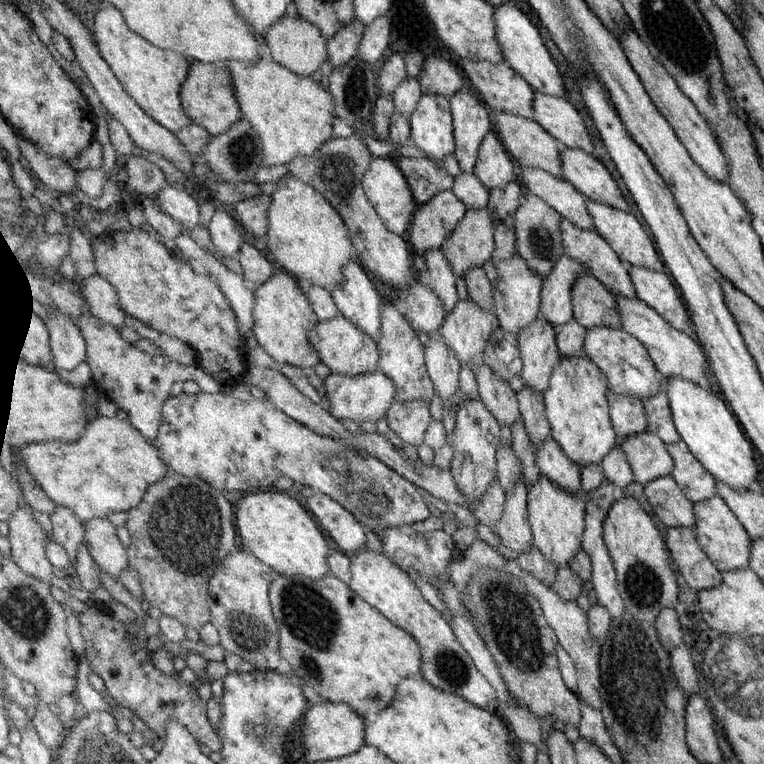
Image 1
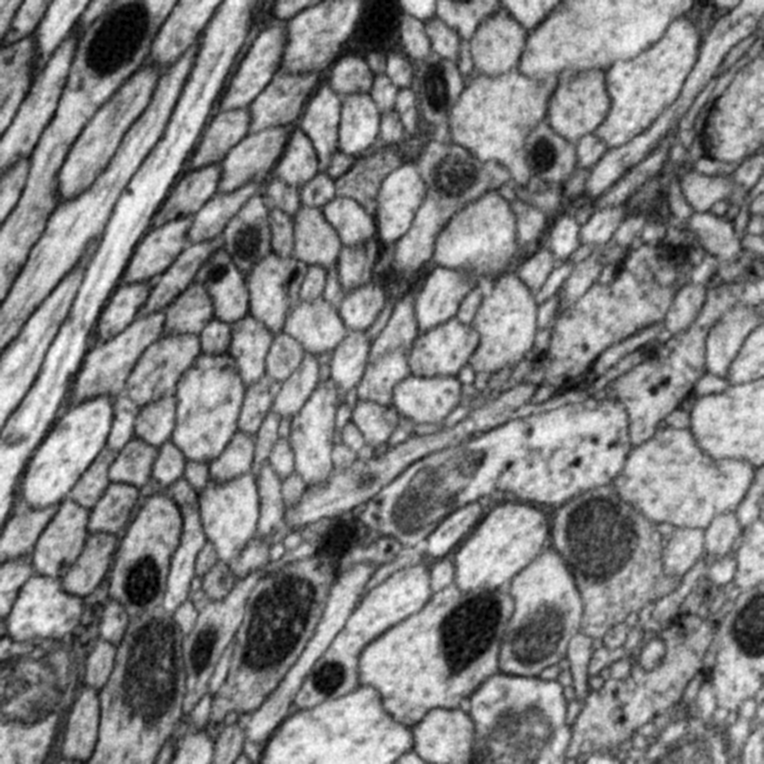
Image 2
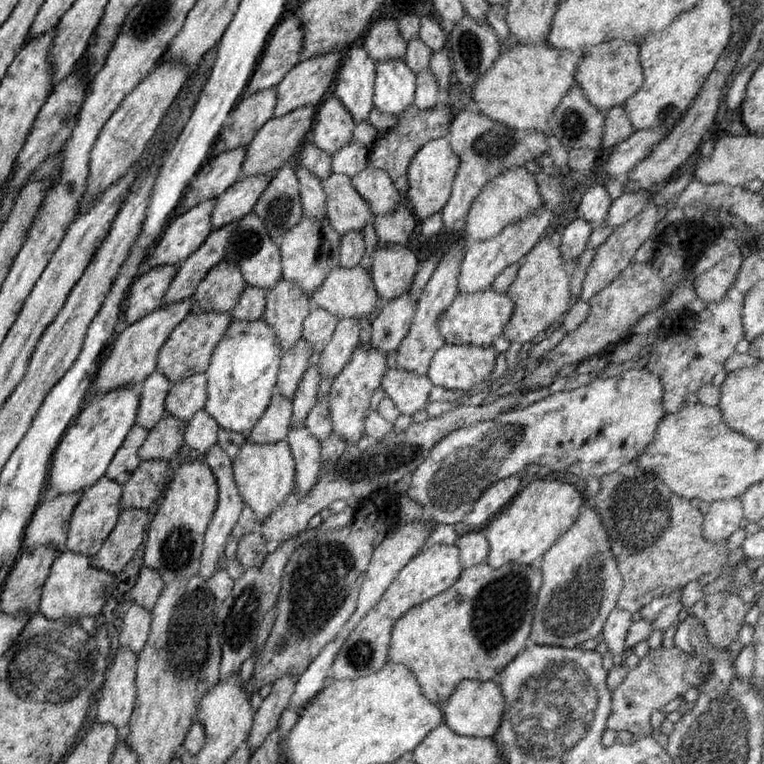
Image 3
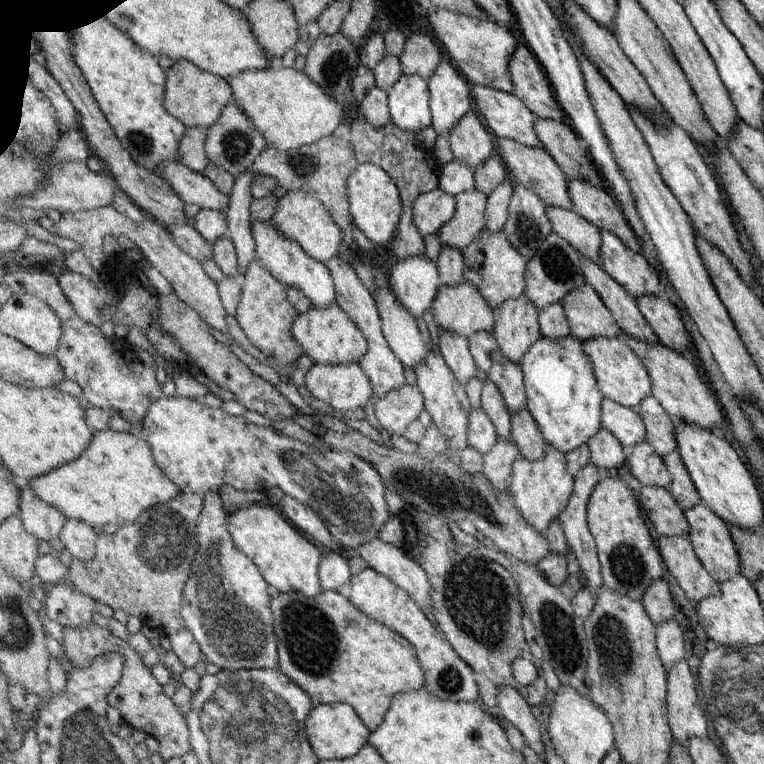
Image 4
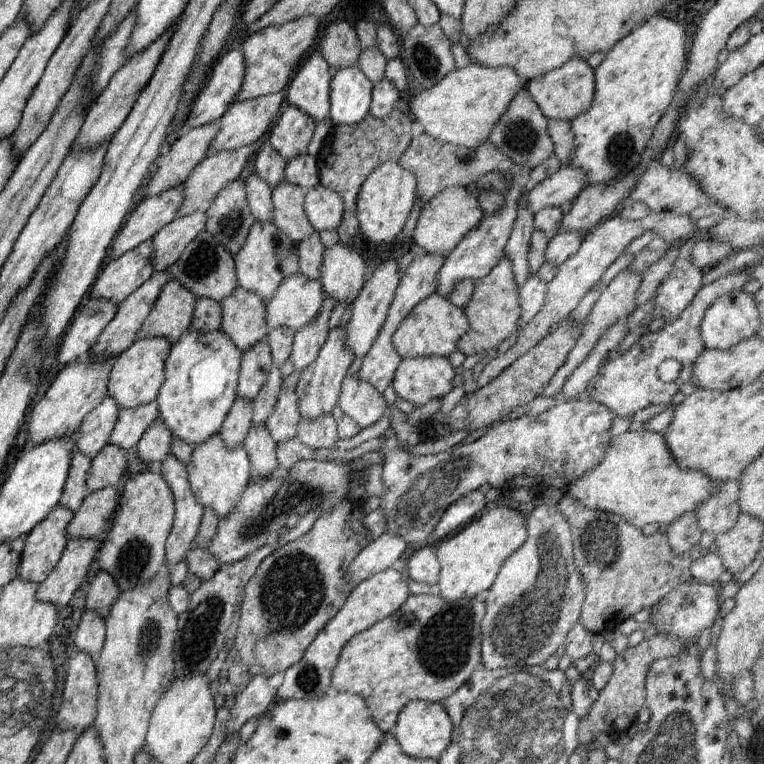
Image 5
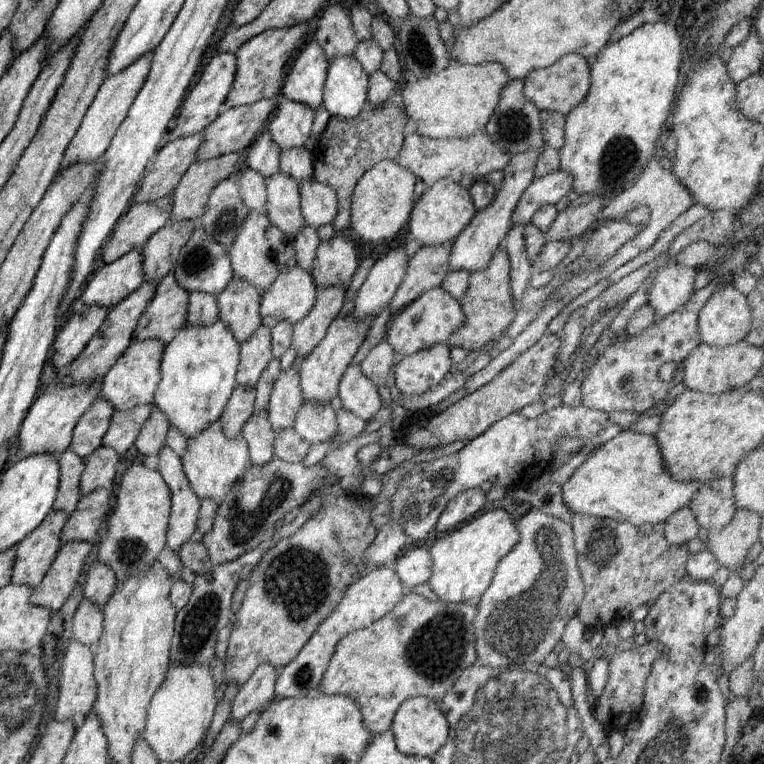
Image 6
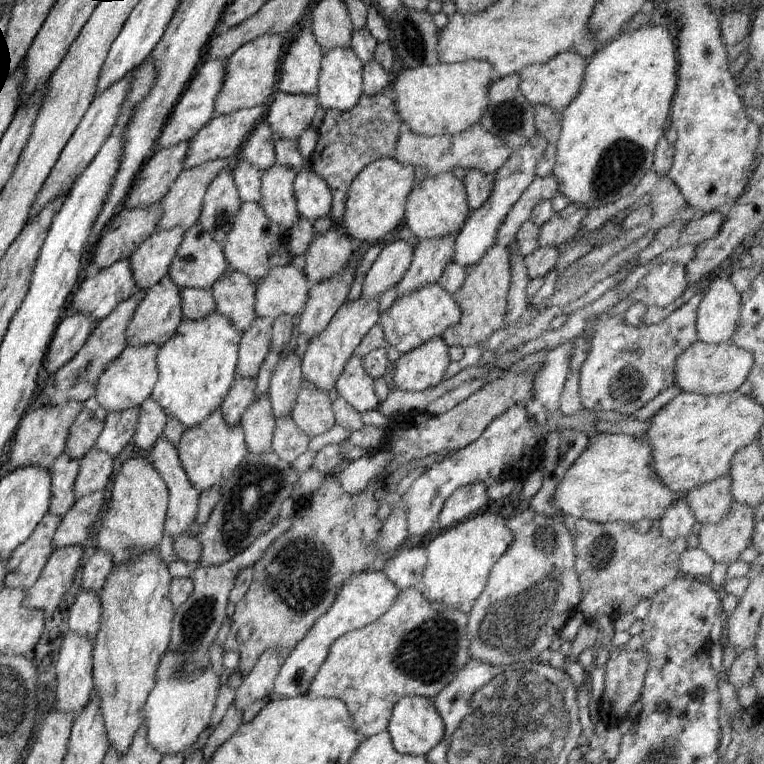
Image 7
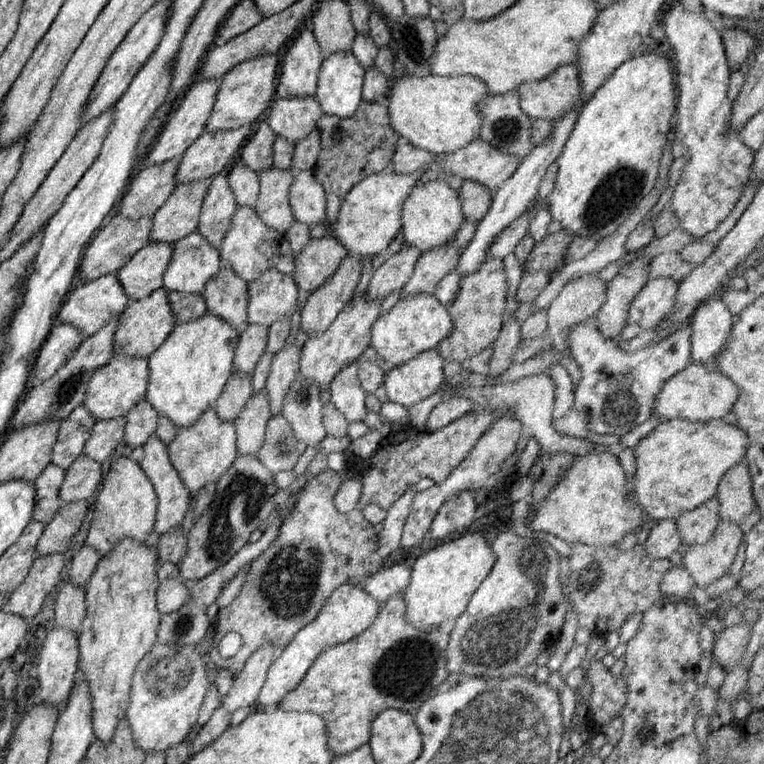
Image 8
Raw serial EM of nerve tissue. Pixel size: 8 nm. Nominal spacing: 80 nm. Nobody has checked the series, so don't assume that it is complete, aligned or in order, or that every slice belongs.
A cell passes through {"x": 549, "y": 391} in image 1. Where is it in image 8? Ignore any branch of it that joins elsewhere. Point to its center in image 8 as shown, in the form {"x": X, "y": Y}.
{"x": 186, "y": 376}

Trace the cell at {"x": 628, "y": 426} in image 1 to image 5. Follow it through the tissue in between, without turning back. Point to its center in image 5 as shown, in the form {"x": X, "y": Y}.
{"x": 131, "y": 424}

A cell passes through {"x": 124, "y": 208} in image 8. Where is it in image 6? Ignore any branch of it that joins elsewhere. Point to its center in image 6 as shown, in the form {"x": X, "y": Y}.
{"x": 161, "y": 180}

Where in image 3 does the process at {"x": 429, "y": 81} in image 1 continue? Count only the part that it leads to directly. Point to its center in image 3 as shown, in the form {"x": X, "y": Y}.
{"x": 383, "y": 40}

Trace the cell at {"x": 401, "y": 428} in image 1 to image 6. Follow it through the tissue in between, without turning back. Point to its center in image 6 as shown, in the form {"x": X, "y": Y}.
{"x": 357, "y": 394}

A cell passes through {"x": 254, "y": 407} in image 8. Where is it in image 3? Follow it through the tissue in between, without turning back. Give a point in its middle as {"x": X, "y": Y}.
{"x": 307, "y": 451}

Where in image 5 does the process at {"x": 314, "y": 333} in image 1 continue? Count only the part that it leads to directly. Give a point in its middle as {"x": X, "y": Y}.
{"x": 433, "y": 328}

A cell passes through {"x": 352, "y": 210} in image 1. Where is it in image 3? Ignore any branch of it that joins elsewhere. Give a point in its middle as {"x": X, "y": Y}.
{"x": 486, "y": 149}

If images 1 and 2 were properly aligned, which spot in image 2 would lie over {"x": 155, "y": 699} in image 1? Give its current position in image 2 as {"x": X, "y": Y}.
{"x": 631, "y": 711}

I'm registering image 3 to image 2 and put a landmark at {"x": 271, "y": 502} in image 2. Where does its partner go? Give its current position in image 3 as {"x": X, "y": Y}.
{"x": 309, "y": 477}

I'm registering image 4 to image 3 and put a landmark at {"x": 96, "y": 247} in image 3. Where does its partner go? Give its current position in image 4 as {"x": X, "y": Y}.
{"x": 705, "y": 272}

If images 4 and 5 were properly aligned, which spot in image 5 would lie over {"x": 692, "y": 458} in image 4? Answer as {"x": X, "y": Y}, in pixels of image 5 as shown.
{"x": 71, "y": 458}

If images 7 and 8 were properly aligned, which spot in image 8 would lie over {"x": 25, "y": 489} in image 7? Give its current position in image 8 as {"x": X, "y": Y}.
{"x": 17, "y": 493}

